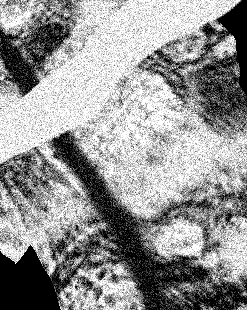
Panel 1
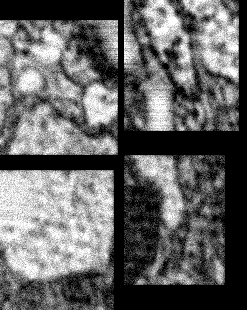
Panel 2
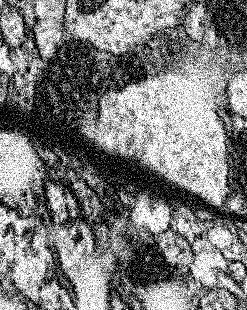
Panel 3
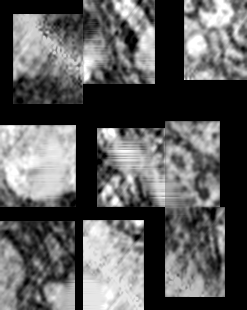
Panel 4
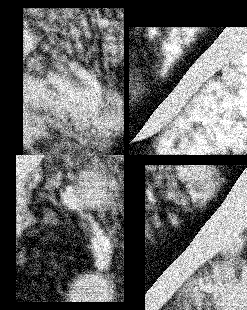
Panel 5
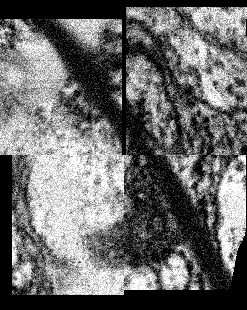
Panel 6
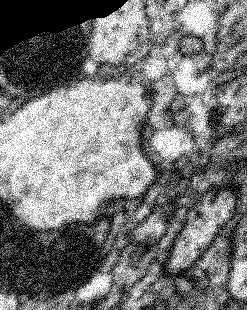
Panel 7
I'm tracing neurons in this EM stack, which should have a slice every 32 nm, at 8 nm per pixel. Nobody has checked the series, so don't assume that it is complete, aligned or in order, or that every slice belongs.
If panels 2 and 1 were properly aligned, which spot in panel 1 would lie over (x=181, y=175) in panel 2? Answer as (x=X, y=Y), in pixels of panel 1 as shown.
(x=65, y=184)

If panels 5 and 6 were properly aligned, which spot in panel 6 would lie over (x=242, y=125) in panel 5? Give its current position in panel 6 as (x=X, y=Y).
(x=121, y=200)

